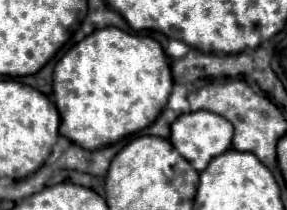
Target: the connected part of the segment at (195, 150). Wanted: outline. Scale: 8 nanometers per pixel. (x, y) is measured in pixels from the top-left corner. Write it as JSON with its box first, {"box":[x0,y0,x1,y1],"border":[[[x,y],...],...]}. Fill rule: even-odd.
{"box":[169,110,233,172],"border":[[[207,110],[181,114],[171,124],[171,138],[169,138],[169,142],[199,172],[209,164],[211,158],[215,158],[215,156],[223,154],[225,150],[229,150],[231,148],[231,140],[233,140],[233,126],[231,126],[231,122],[225,120],[223,116],[207,112]]]}

